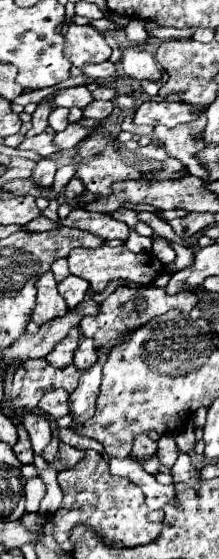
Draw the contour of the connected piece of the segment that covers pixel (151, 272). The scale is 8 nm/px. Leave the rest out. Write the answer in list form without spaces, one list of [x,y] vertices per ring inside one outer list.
[[[103,245],[93,251],[85,251],[83,247],[79,247],[77,251],[71,251],[69,269],[71,269],[71,275],[87,279],[93,291],[103,291],[107,287],[107,283],[113,279],[127,279],[127,281],[135,281],[139,285],[149,285],[163,271],[163,265],[159,259],[153,261],[149,255],[131,253],[125,245],[121,245],[121,247]]]

